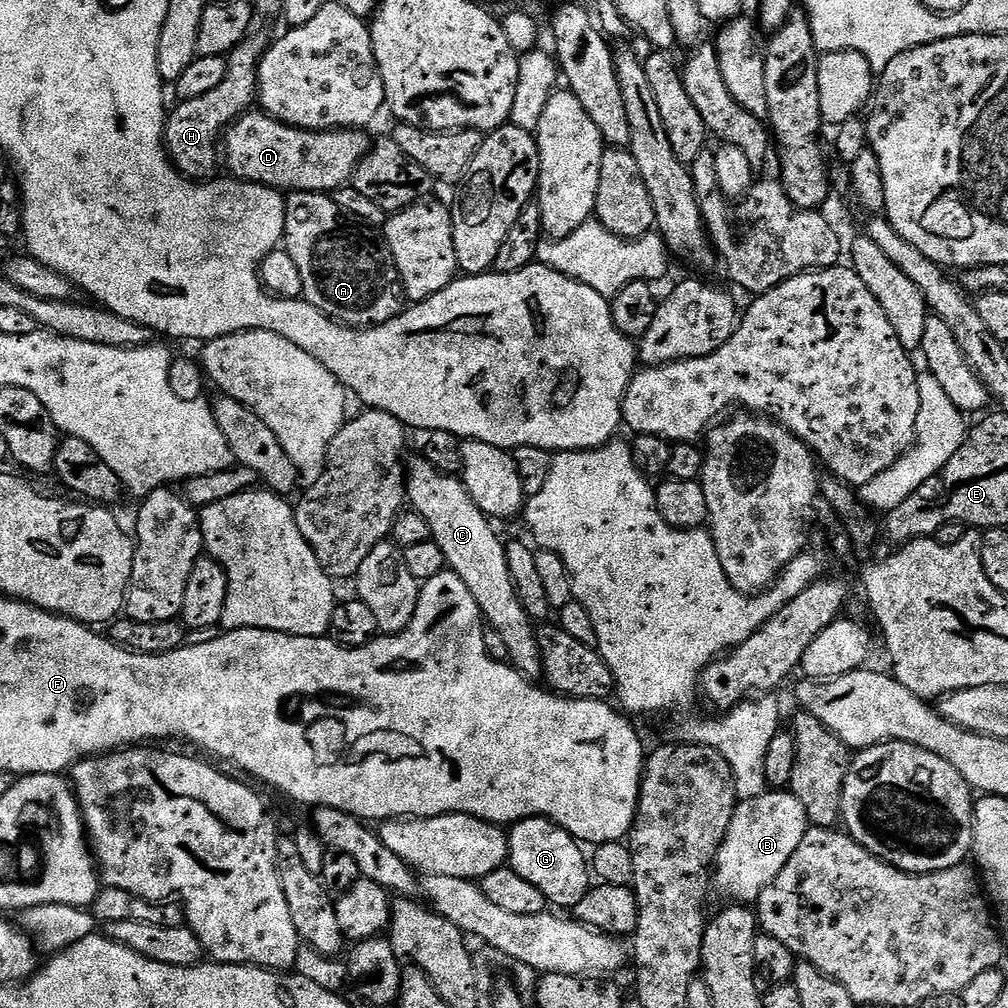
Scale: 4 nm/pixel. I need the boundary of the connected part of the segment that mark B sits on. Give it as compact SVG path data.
M766 790L758 798L740 800L726 830L726 838L716 851L711 887L715 891L717 888L728 902L748 906L759 901L762 890L766 890L766 886L778 878L782 866L790 862L809 827L808 815L791 791Z

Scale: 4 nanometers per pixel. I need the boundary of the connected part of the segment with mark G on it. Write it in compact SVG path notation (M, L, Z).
M532 816L511 825L508 832L508 864L530 886L538 886L549 905L575 910L590 887L590 860L585 849L553 820Z

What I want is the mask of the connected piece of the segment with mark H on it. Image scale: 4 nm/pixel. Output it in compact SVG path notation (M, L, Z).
M248 35L234 51L228 53L226 78L222 78L221 84L214 86L214 90L202 94L202 98L179 101L175 105L177 108L167 113L164 122L164 151L168 153L173 167L186 180L208 182L217 175L216 163L219 165L222 160L218 151L218 141L257 103L256 87L260 58L264 55L270 40L269 37L256 35Z

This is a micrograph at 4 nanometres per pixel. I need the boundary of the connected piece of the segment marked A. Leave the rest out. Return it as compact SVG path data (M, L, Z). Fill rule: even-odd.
M289 192L284 209L286 226L282 248L290 254L290 258L294 258L298 274L302 274L303 299L347 328L373 328L376 324L385 324L400 315L406 304L404 287L400 284L392 252L377 229L353 222L342 210L338 210L331 195L322 192Z

